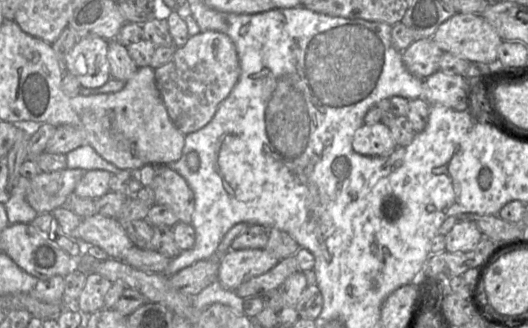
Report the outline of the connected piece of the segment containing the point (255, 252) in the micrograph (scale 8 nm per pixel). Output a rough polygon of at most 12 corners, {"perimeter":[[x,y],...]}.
{"perimeter":[[229,249],[218,281],[235,291],[272,269],[278,259],[263,249]]}

